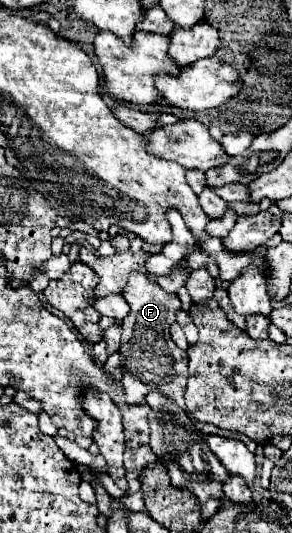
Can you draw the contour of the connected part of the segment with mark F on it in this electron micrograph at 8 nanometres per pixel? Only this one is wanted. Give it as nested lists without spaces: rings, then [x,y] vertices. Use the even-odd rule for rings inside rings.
[[[144,273],[130,275],[122,297],[130,305],[130,313],[126,321],[122,321],[122,345],[120,345],[120,359],[122,359],[122,385],[126,403],[140,405],[146,403],[146,395],[154,389],[160,393],[176,393],[176,389],[186,389],[188,381],[188,365],[186,365],[186,351],[178,349],[176,345],[168,345],[170,341],[170,325],[180,309],[180,299],[176,295],[166,293],[160,285],[148,281]]]

